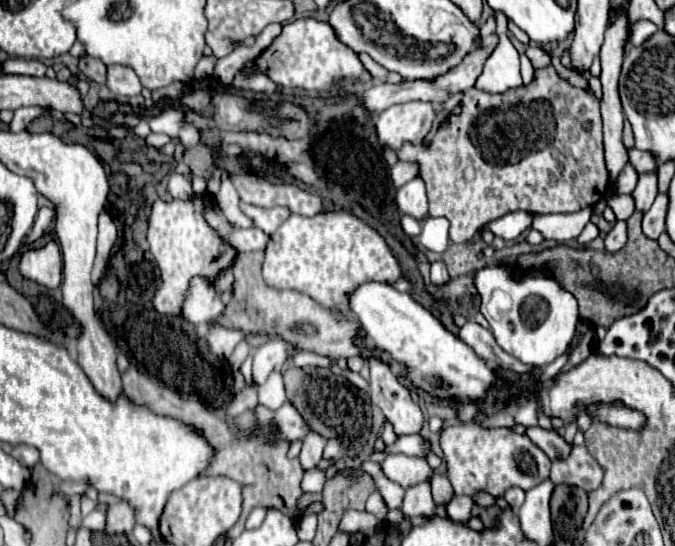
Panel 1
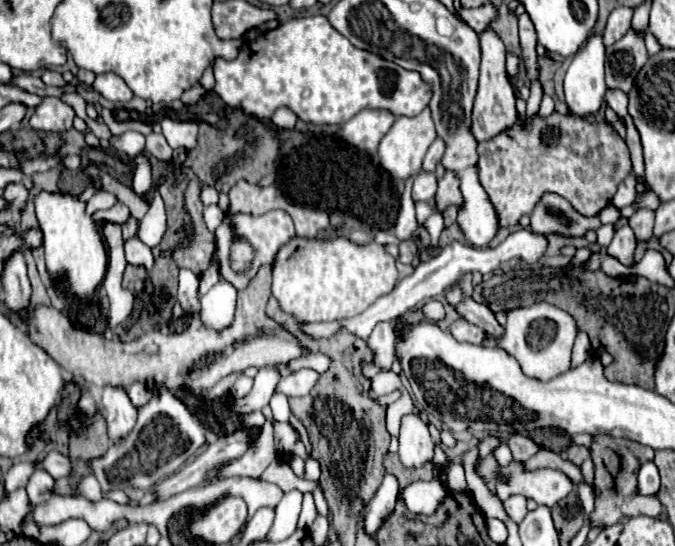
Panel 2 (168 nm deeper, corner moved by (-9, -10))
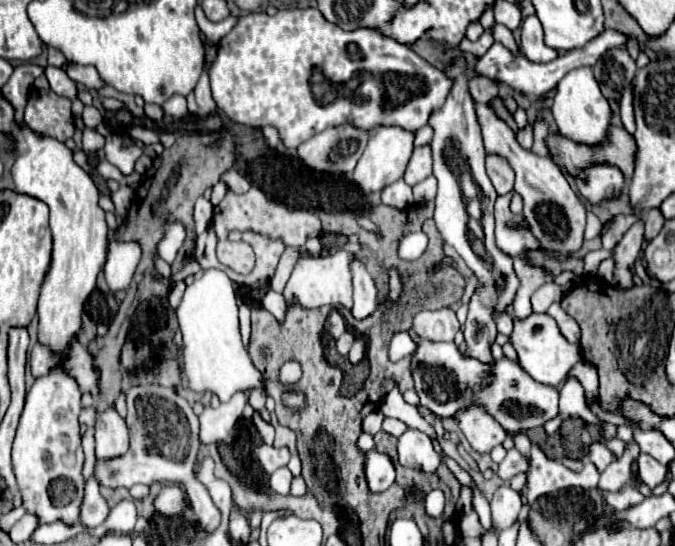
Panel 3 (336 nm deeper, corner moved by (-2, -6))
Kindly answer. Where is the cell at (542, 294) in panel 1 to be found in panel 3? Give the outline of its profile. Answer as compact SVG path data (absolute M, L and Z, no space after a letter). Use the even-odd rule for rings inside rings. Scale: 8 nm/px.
M533 313L525 321L515 321L515 327L513 327L513 333L511 333L511 343L517 349L521 367L535 381L539 381L543 385L559 387L565 381L565 377L571 371L571 367L577 361L581 361L581 349L579 349L579 345L571 345L561 335L555 319L549 317L547 313Z

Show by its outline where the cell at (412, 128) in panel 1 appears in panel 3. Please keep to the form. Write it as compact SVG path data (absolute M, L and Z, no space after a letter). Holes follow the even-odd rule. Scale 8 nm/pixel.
M377 127L373 137L369 137L369 143L361 159L357 161L357 167L353 169L351 179L361 187L361 191L381 191L393 181L401 179L413 151L413 139L415 139L413 133L401 131L399 127Z

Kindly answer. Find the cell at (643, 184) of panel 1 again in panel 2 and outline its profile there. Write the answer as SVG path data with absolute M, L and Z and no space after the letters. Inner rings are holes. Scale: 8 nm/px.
M640 209L628 219L628 225L634 229L636 239L646 241L652 237L652 227L654 227L654 211L650 209Z

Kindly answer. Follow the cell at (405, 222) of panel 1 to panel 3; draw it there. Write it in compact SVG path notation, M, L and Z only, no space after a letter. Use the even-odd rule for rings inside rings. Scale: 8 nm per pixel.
M403 179L391 183L389 187L385 187L385 189L381 191L381 203L383 203L383 205L397 207L397 209L407 209L409 205L413 205L411 187L409 187Z

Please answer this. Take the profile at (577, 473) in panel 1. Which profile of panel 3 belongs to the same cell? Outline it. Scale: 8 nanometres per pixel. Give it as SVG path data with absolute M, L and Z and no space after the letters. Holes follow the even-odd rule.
M509 449L505 459L499 463L497 475L503 481L511 481L517 473L525 473L527 471L527 461L521 457L521 453L517 449Z

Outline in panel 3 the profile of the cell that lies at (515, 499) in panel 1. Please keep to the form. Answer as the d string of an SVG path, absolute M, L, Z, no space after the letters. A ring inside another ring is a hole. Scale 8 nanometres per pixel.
M507 483L501 485L491 499L491 519L493 519L495 529L511 527L519 515L521 505L523 505L521 495L513 491Z

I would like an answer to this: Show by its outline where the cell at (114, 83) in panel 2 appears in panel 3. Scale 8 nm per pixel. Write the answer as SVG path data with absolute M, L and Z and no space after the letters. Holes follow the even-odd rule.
M67 63L67 65L65 65L65 73L67 73L73 81L85 85L87 89L99 89L99 87L103 85L101 77L97 75L97 69L95 69L95 67L89 67L89 65Z

